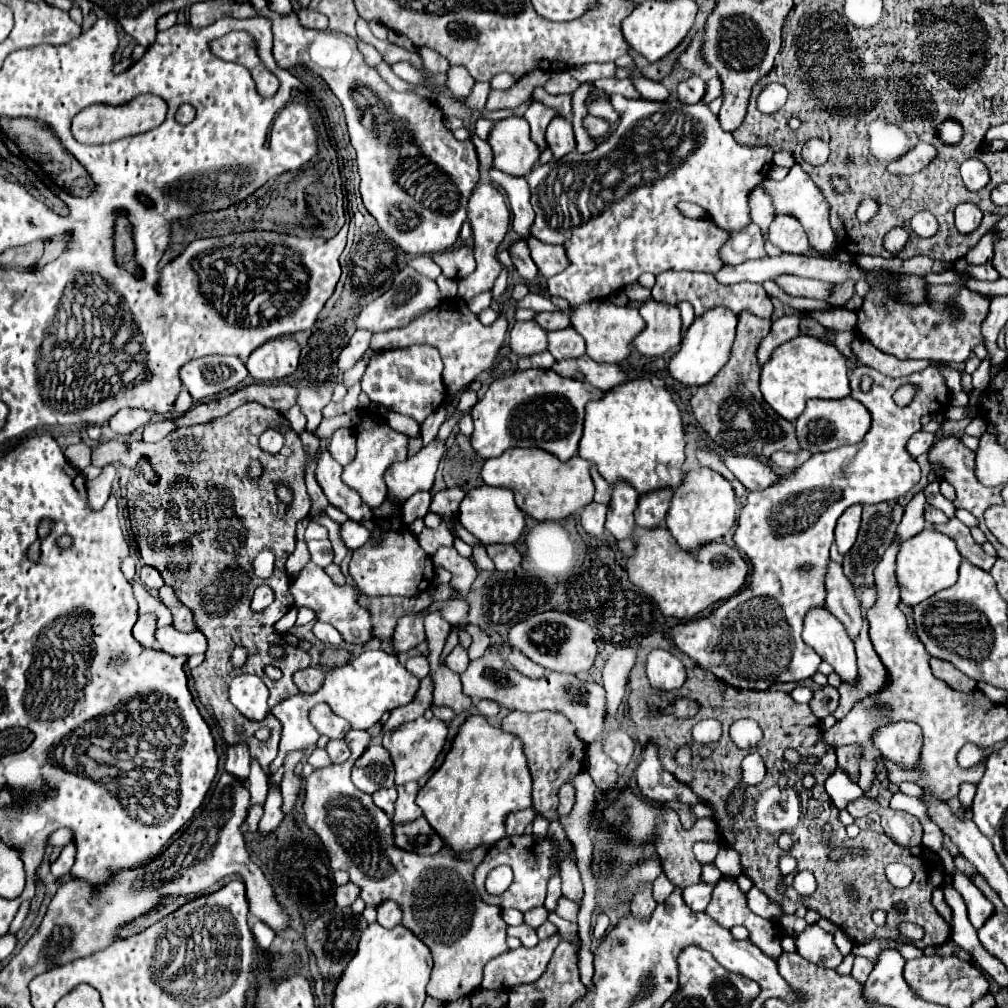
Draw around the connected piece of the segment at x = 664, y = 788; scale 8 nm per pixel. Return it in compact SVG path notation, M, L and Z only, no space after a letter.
M648 743L644 747L642 761L640 761L638 769L636 769L636 779L638 779L638 789L640 789L642 797L646 797L650 801L668 803L668 801L678 799L678 801L682 801L686 805L702 803L688 789L688 785L684 785L678 779L674 779L672 773L664 771L664 767L660 765L658 747L654 743Z

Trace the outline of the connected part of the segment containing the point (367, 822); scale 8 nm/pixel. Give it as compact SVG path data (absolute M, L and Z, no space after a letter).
M352 729L346 735L346 741L352 749L352 757L346 763L318 769L306 779L306 789L304 789L306 791L306 801L304 801L306 823L320 837L328 853L330 867L334 871L342 869L350 875L350 881L360 887L360 899L368 907L378 907L382 901L388 901L388 899L400 905L402 925L410 929L420 941L424 941L424 945L430 949L434 959L434 969L432 969L430 983L426 985L426 993L432 999L438 999L442 1003L450 1003L460 997L466 997L480 987L484 965L490 959L510 949L506 943L508 925L502 919L502 909L486 905L474 887L474 871L484 859L488 847L476 847L470 853L454 853L450 847L442 847L436 855L414 855L414 853L404 853L402 849L396 849L392 845L392 819L382 809L376 809L372 797L368 793L362 793L358 787L354 787L350 779L356 759L372 743L372 737L368 731Z

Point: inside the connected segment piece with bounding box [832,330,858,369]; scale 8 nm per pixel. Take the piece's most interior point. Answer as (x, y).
(842, 341)

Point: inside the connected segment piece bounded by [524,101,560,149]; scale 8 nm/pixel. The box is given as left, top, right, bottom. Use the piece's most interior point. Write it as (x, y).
(538, 115)

